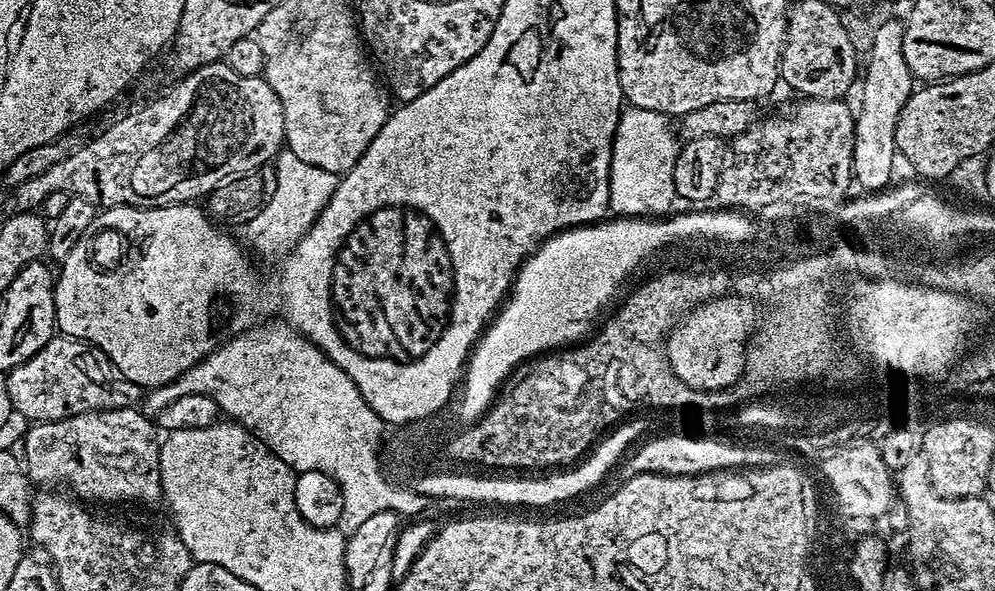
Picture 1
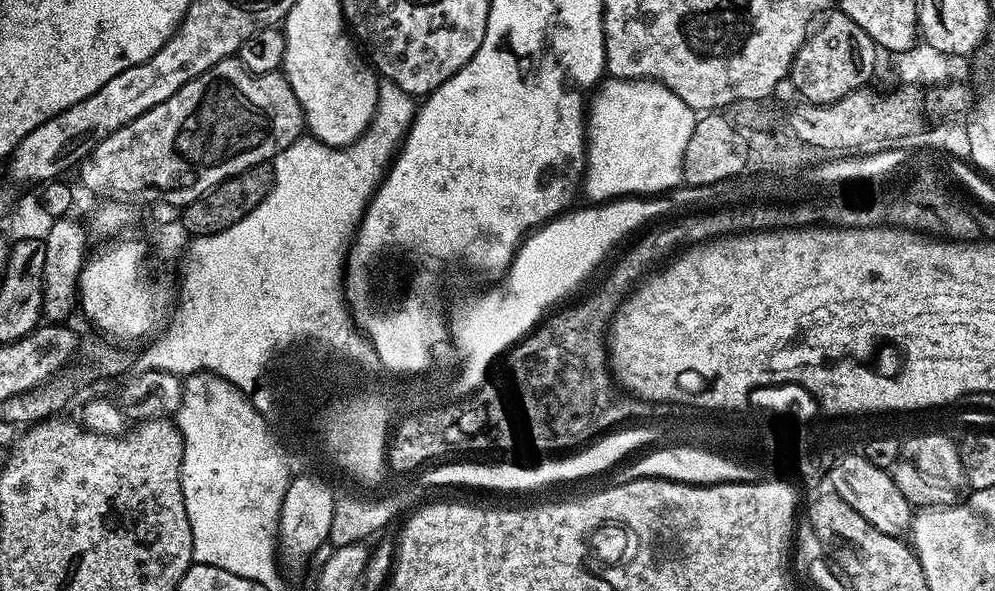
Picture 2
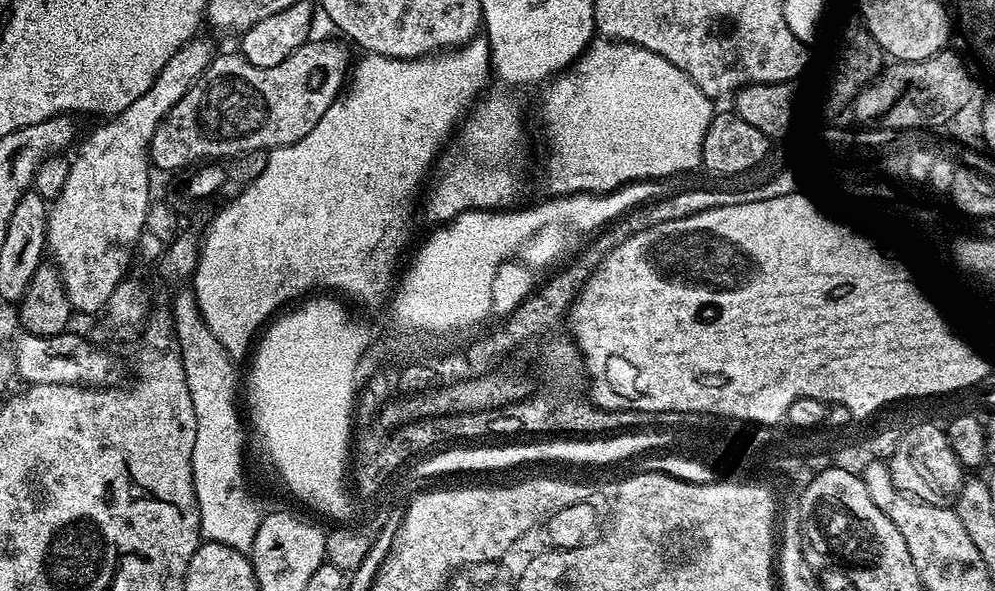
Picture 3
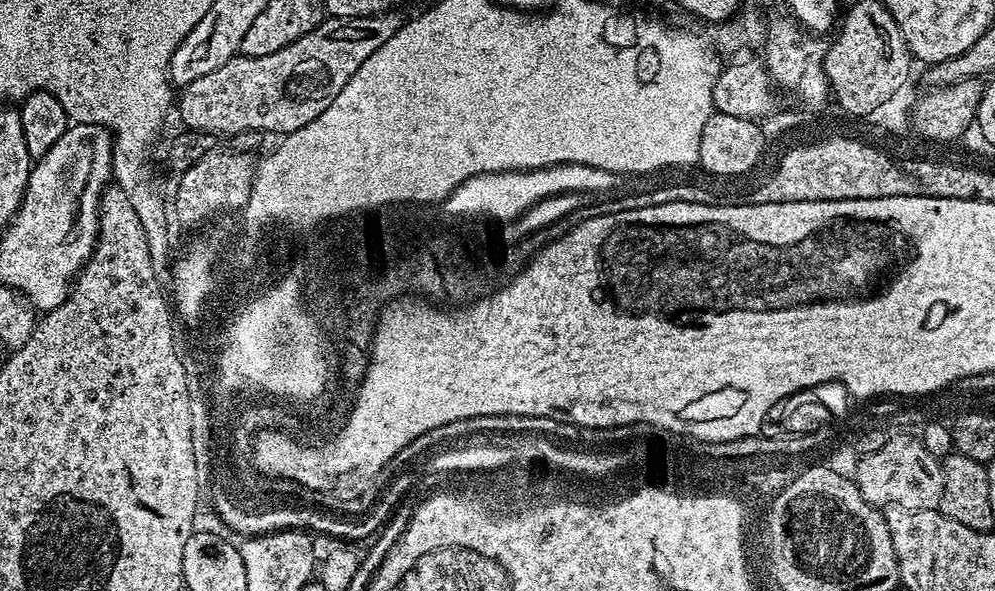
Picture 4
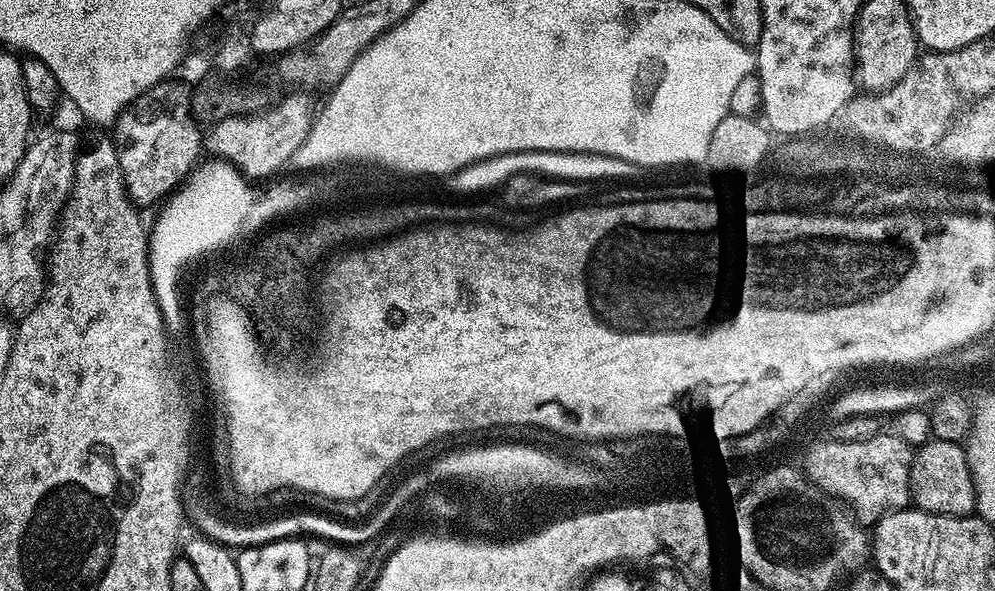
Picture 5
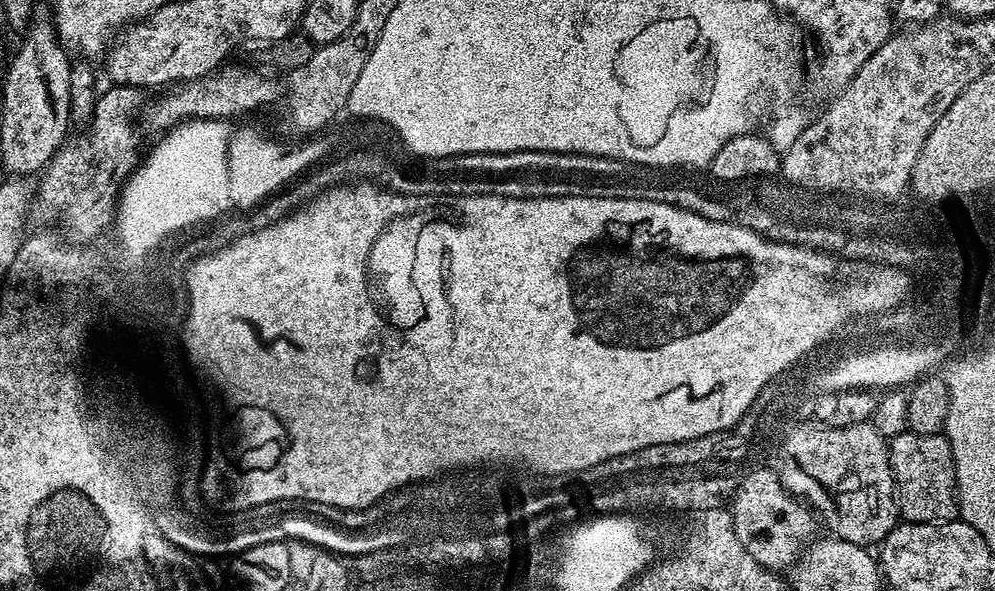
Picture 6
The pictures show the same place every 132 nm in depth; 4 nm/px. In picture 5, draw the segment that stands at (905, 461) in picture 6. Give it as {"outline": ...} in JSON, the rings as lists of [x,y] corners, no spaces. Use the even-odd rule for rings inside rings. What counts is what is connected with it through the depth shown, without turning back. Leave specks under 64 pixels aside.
{"outline":[[[932,438],[927,443],[919,445],[911,457],[908,483],[911,503],[923,512],[937,512],[940,516],[966,516],[975,509],[976,487],[972,484],[972,471],[968,465],[968,454],[963,443],[955,444]]]}

